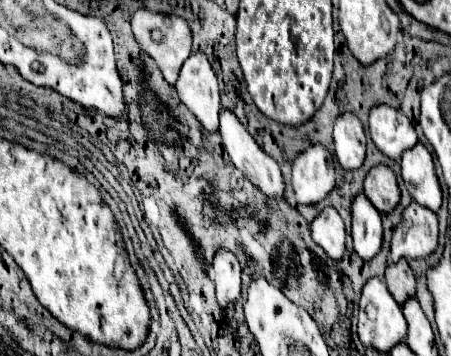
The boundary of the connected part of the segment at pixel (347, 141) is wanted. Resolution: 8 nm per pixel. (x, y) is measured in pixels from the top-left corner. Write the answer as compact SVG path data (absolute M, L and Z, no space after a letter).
M346 112L334 124L336 158L344 170L356 170L366 158L366 134L360 120Z

